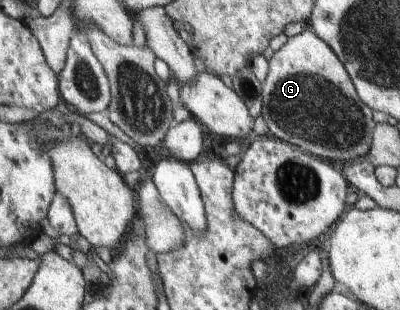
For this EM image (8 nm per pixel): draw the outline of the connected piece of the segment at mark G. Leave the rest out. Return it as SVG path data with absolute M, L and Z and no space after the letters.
M303 29L298 35L288 38L282 48L274 53L270 60L269 74L262 83L262 98L261 115L268 125L270 134L280 140L299 146L307 153L317 154L322 159L330 159L339 164L365 157L370 151L369 142L373 142L374 133L372 110L359 101L345 66L313 29Z

